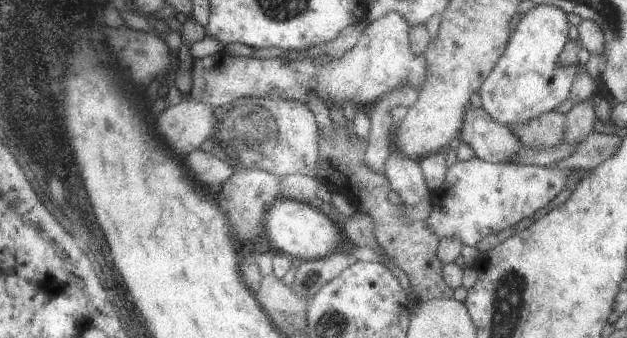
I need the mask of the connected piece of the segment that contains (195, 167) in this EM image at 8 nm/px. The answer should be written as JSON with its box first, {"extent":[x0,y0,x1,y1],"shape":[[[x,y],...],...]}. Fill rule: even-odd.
{"extent":[183,149,235,187],"shape":[[[201,149],[193,150],[183,158],[184,166],[191,178],[198,184],[212,185],[214,187],[228,180],[235,167],[229,162],[216,158],[213,154],[206,154]]]}

